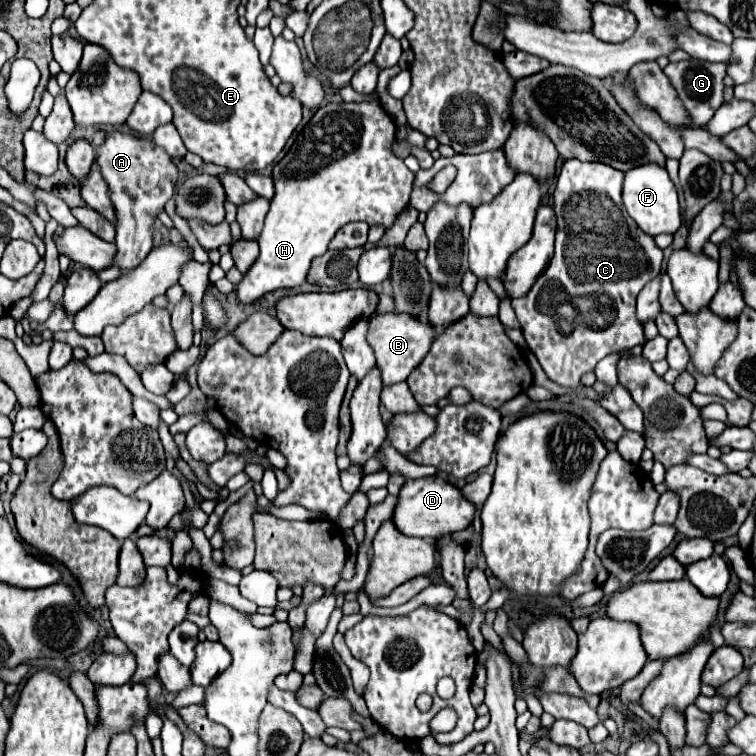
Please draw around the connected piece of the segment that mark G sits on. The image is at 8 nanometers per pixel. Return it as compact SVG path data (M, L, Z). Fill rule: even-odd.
M690 59L690 61L678 61L678 63L668 63L664 67L664 73L668 75L672 87L678 91L684 107L688 109L692 121L696 125L706 125L716 109L724 103L722 91L724 91L724 75L726 75L726 65L722 63L708 63L700 59Z

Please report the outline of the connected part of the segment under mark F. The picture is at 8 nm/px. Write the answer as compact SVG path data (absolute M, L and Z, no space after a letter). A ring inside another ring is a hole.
M646 163L646 165L638 165L632 167L624 173L624 207L628 211L628 215L636 221L636 225L656 237L660 233L676 233L678 227L682 225L682 217L680 217L680 207L678 207L678 193L674 183L670 181L668 173L664 167L656 165L656 163Z

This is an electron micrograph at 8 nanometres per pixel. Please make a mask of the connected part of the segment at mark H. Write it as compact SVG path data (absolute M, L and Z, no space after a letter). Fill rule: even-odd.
M330 101L328 105L320 107L314 117L306 123L306 127L302 129L302 133L296 137L294 145L290 147L290 151L286 153L286 157L282 161L278 161L274 165L274 171L272 171L272 177L274 177L274 183L276 183L276 197L272 199L270 203L270 211L266 215L266 221L264 221L264 229L260 233L260 257L256 259L256 263L250 267L250 271L244 275L244 279L240 281L240 285L236 287L236 293L238 293L238 299L242 303L252 303L256 301L258 297L270 293L270 291L276 291L280 287L296 287L300 283L306 281L306 273L310 269L310 263L316 255L324 255L326 253L326 247L330 243L330 239L334 237L334 233L344 225L344 223L350 223L350 221L366 221L368 225L386 225L390 227L394 223L394 219L406 209L408 201L410 201L410 193L412 193L412 183L414 183L414 173L404 165L402 159L398 159L394 153L392 153L392 143L396 141L396 123L392 121L392 117L384 111L384 107L380 105L380 101L362 101L362 103L344 103L344 101Z

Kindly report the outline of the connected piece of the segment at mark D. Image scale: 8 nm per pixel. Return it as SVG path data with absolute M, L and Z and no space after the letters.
M424 477L424 479L408 479L398 493L398 503L392 515L394 525L400 533L408 537L422 537L422 539L440 539L444 535L456 533L466 529L476 513L476 505L468 503L460 491L446 483L440 477Z

